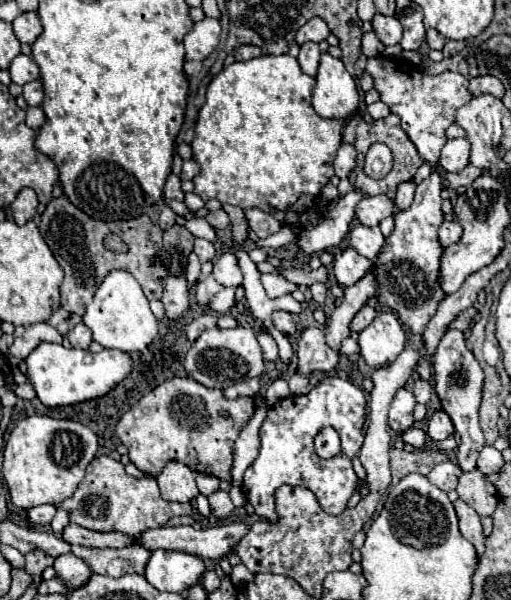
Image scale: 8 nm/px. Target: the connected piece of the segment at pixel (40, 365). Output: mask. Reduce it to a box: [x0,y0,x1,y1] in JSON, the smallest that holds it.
[25,343,133,407]

